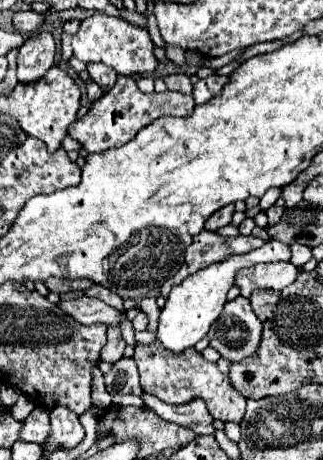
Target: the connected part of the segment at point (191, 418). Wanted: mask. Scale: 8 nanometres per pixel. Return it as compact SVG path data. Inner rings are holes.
M142 394L142 400L144 400L146 408L154 410L166 422L180 424L184 428L194 430L196 434L214 434L212 418L210 418L204 402L190 402L186 406L170 406L170 404L164 404L162 400L154 398L152 394Z

